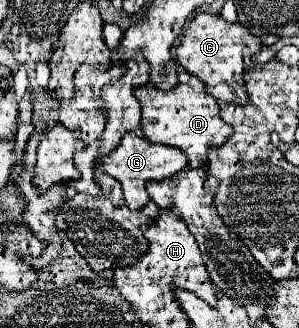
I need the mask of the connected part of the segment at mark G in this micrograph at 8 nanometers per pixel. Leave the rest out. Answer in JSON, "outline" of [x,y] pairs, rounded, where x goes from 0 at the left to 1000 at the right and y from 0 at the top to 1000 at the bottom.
{"outline":[[[448,399],[421,405],[401,424],[395,448],[368,473],[328,479],[328,491],[321,491],[328,515],[375,534],[408,564],[421,631],[441,637],[441,643],[468,643],[495,619],[495,588],[488,588],[488,558],[495,552],[562,546],[589,521],[609,521],[622,503],[629,497],[622,497],[622,479],[609,479],[609,460],[595,460],[582,448],[555,448],[555,442],[495,436],[482,418],[462,418]]]}

